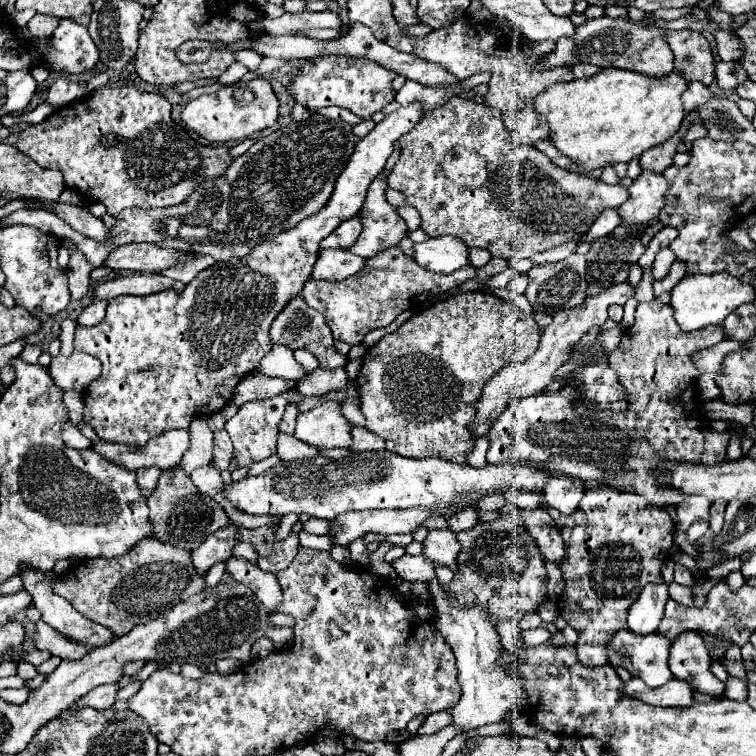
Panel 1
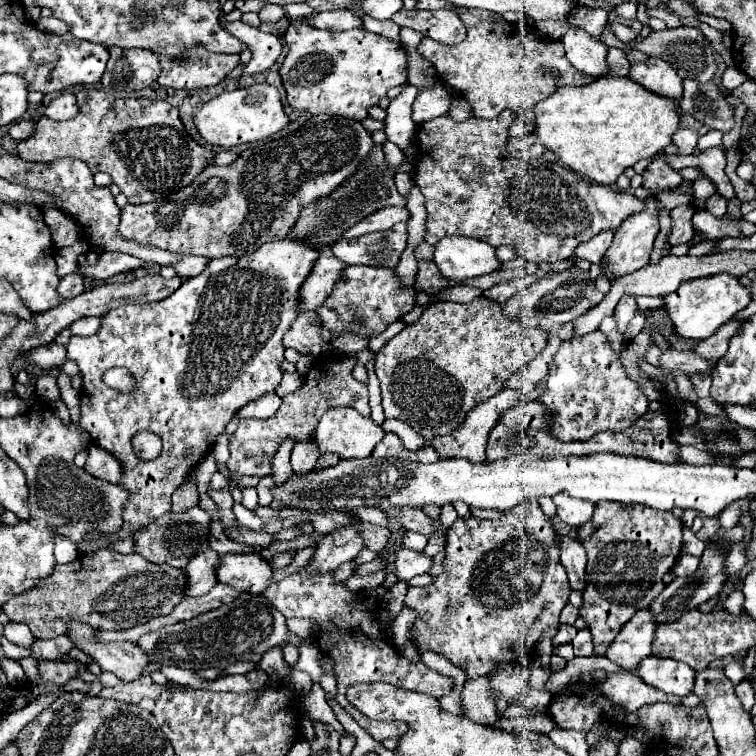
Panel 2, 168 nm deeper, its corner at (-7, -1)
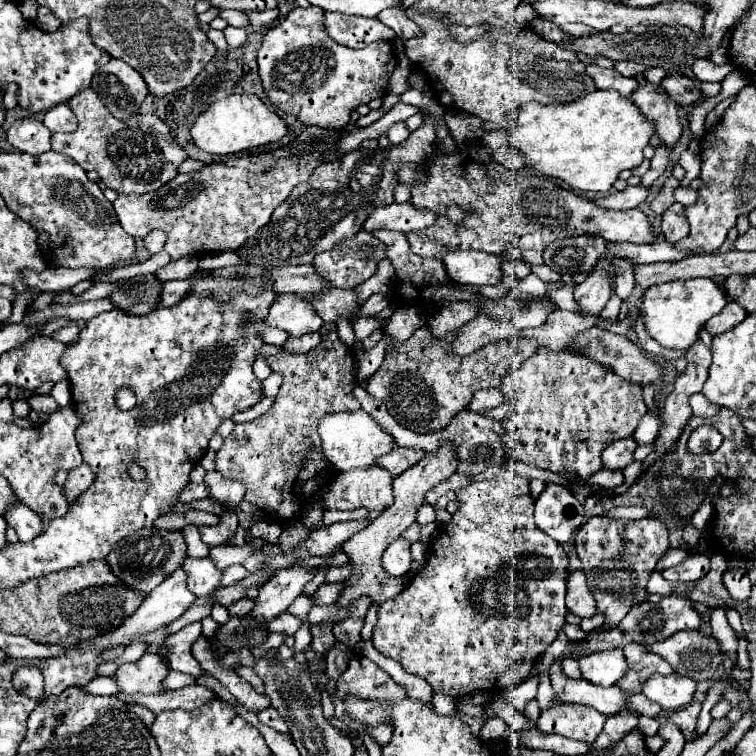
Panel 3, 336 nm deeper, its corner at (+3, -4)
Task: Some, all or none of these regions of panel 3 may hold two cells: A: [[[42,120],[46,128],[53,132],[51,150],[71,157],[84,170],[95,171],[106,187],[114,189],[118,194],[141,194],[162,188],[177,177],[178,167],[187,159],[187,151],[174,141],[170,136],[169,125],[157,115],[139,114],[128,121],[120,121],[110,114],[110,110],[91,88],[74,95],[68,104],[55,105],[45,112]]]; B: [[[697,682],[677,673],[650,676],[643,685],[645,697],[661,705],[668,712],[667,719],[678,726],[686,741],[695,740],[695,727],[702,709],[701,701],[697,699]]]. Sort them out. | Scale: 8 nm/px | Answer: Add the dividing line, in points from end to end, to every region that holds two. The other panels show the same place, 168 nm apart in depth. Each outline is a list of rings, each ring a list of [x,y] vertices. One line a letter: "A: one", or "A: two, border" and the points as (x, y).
A: two, border (68, 104), (76, 118), (77, 127), (71, 132), (53, 132)
B: two, border (696, 699), (682, 707), (668, 713)

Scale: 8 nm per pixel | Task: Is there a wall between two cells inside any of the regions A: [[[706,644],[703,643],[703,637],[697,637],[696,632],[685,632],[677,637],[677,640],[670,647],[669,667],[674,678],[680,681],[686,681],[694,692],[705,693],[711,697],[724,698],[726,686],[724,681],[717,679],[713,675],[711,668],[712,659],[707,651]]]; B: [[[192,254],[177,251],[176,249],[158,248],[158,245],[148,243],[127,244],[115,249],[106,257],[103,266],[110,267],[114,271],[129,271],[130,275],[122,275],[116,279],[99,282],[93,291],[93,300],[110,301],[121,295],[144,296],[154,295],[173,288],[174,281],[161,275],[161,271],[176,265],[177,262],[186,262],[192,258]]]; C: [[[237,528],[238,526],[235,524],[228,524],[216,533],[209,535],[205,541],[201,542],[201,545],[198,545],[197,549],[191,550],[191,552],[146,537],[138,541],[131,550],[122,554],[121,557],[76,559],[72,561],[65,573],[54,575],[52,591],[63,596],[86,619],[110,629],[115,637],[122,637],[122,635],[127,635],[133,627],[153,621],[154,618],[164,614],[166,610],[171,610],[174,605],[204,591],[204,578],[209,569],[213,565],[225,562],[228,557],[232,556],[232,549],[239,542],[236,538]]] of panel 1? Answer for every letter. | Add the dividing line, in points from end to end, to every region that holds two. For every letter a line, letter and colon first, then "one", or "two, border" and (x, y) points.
A: one
B: two, border (131, 272), (146, 271), (160, 272)
C: two, border (191, 552), (189, 560), (193, 568), (203, 578)

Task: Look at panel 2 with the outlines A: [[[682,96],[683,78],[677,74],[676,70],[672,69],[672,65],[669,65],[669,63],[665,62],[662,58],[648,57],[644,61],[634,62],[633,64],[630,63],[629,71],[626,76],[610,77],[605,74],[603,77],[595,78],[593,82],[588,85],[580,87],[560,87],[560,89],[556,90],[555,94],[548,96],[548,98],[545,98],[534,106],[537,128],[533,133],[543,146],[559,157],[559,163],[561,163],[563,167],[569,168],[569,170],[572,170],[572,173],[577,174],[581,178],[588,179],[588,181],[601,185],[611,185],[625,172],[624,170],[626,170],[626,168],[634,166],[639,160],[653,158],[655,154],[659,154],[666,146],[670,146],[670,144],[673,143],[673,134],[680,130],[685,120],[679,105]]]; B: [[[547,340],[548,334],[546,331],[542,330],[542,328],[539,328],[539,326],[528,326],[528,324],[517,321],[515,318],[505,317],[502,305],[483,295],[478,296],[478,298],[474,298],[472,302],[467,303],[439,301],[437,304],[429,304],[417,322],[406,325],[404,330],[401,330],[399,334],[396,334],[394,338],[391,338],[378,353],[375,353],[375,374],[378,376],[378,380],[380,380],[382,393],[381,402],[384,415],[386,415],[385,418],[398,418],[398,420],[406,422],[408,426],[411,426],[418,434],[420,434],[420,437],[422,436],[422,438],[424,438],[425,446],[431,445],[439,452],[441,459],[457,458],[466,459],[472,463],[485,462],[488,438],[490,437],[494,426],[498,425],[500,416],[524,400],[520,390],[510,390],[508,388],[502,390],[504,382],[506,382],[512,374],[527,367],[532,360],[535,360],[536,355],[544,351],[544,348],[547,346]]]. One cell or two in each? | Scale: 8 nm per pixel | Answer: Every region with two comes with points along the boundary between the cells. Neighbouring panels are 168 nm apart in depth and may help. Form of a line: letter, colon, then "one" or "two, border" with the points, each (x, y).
A: two, border (627, 75), (652, 92), (678, 101)
B: two, border (501, 390), (477, 404), (463, 422), (450, 433), (434, 437), (430, 441), (431, 444)

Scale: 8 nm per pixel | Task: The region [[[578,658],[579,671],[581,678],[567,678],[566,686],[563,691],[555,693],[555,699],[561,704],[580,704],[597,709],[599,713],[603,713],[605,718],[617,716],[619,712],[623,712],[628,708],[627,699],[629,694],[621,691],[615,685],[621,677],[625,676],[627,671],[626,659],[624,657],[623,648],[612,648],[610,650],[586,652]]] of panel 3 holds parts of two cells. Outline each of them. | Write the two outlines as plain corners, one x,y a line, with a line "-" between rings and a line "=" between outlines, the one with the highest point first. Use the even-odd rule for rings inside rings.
623,648
586,652
578,658
581,679
602,687
615,686
627,671
=
569,679
563,691
555,693
555,699
561,704
580,704
597,709
605,718
617,716
628,708
629,694
616,686
602,687
585,679

